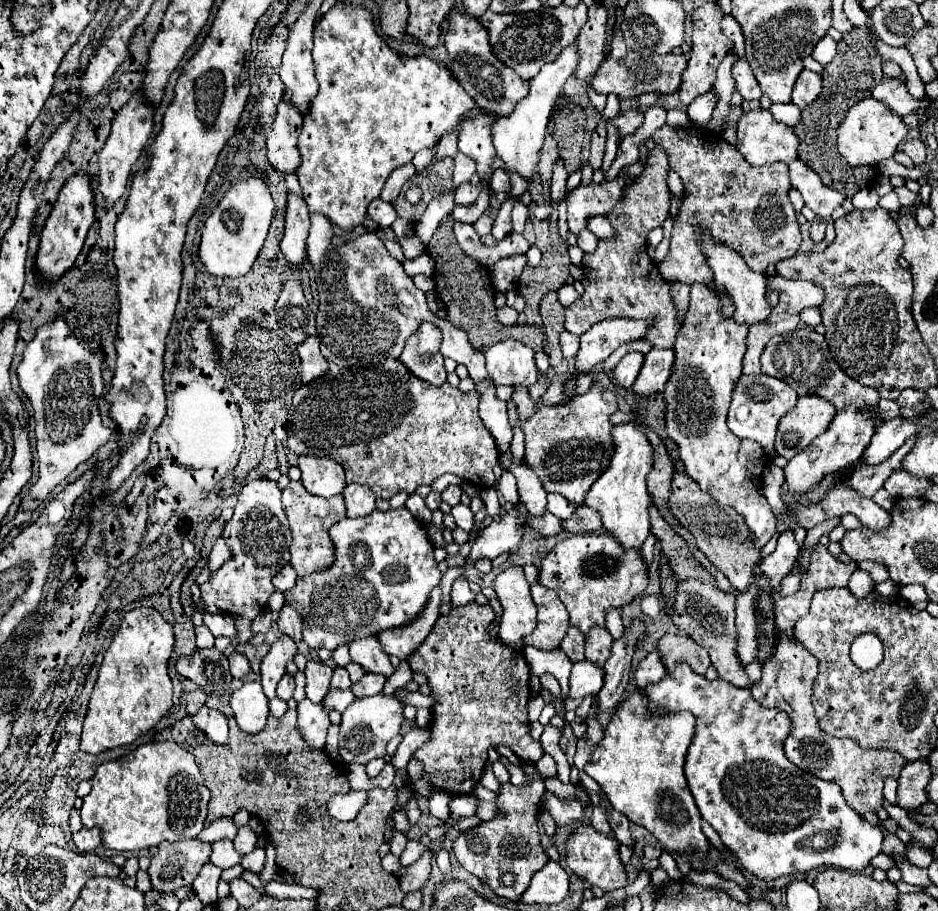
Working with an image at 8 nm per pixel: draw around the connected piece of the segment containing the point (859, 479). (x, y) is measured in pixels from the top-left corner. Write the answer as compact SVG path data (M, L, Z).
M915 435L909 437L909 439L903 443L903 447L897 449L897 451L891 455L891 459L887 459L885 463L879 463L877 467L857 465L857 467L853 469L853 475L851 475L851 479L849 479L849 485L851 485L855 491L861 491L861 495L873 497L875 491L883 487L885 479L887 479L893 471L903 469L903 457L905 457L907 453L911 453L915 441L917 441Z

